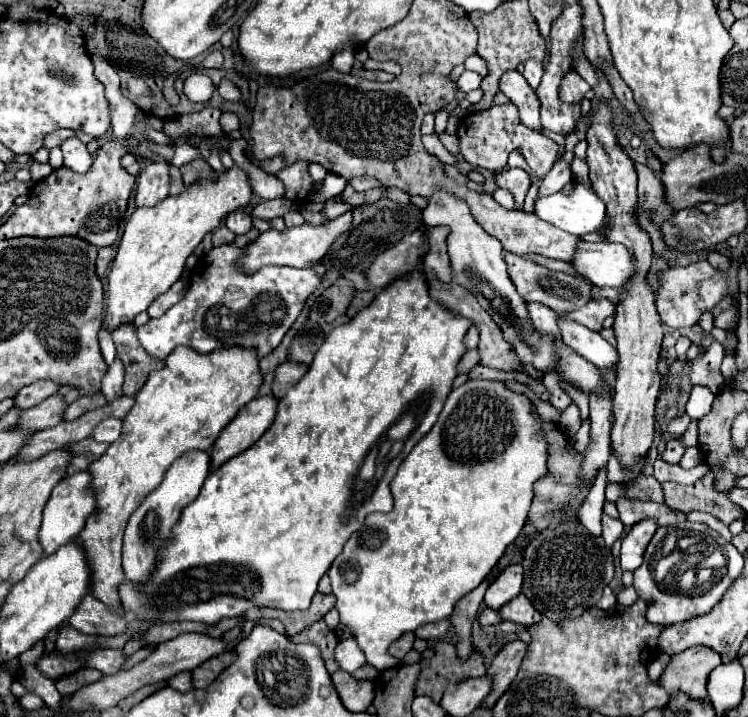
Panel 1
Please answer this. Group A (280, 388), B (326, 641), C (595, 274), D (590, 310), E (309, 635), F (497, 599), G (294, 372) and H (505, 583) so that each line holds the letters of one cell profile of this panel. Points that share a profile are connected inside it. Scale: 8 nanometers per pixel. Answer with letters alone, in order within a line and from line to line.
A G
B E
C
D
F H

